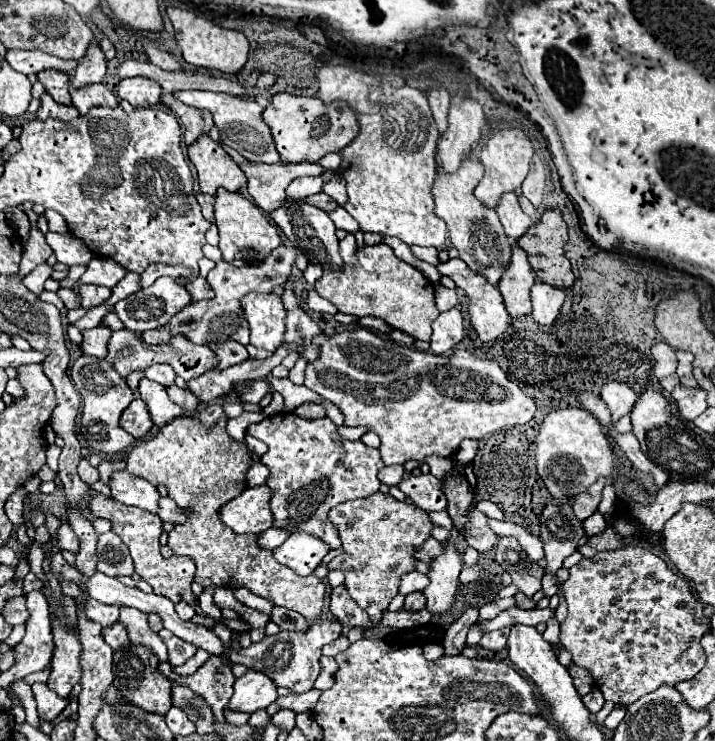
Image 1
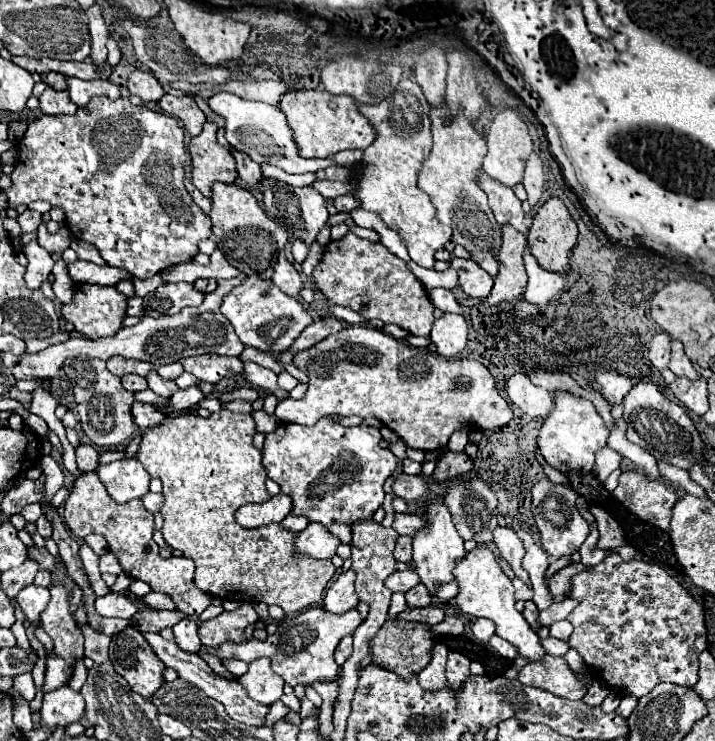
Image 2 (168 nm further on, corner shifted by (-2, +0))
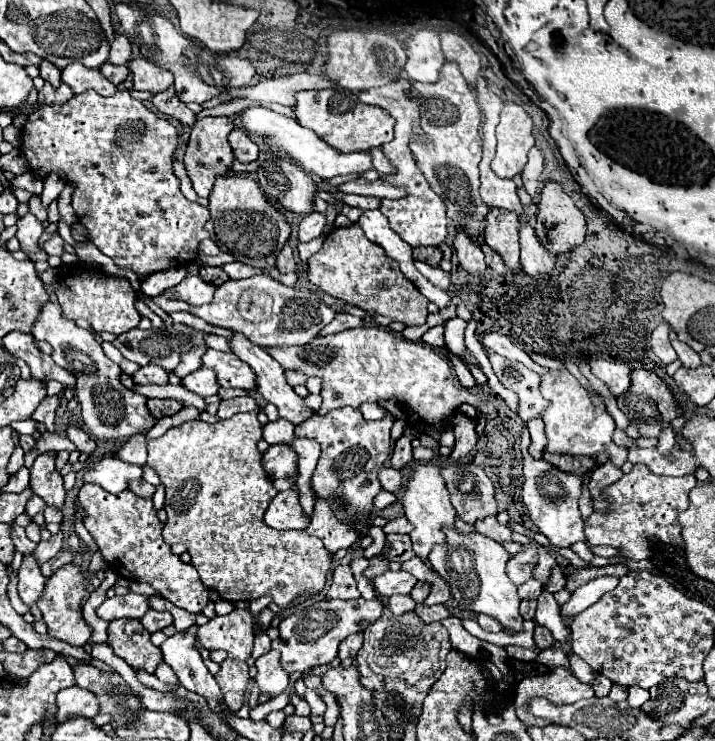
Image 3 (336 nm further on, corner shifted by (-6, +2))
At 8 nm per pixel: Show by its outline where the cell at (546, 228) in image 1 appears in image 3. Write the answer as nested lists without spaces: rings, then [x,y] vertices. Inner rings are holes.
[[[547,182],[535,222],[535,234],[543,248],[559,256],[585,240],[585,216],[555,182]]]

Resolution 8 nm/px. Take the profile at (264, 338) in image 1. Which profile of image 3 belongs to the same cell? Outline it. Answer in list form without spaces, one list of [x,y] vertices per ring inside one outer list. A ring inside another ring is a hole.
[[[255,274],[245,280],[229,280],[215,290],[215,296],[209,304],[191,308],[191,312],[213,326],[229,328],[247,336],[261,348],[309,344],[319,330],[335,318],[335,312],[323,304],[315,292],[289,288],[269,274]]]

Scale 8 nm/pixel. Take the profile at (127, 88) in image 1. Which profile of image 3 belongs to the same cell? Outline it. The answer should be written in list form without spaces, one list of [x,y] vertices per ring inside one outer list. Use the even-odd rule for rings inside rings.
[[[137,58],[129,62],[129,70],[133,72],[133,88],[147,90],[151,94],[163,92],[173,86],[173,74],[169,70],[161,70],[145,58]]]

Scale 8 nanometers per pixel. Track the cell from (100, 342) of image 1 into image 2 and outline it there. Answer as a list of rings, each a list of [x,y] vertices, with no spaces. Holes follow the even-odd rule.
[[[81,284],[75,288],[73,300],[67,306],[61,306],[61,316],[75,326],[75,330],[91,340],[101,336],[113,336],[121,324],[127,310],[127,296],[117,292],[115,286],[97,286],[97,284]]]

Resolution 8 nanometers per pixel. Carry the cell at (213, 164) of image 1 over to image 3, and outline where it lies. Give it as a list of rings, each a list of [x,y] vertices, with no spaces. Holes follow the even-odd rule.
[[[207,116],[207,118],[197,120],[193,130],[191,130],[191,138],[189,138],[189,144],[187,144],[183,164],[187,168],[187,174],[189,174],[191,182],[193,182],[193,190],[203,198],[209,196],[215,178],[229,174],[229,170],[233,166],[235,156],[233,156],[233,150],[231,150],[229,142],[227,142],[227,136],[233,128],[235,126],[229,118],[211,118],[211,116]]]

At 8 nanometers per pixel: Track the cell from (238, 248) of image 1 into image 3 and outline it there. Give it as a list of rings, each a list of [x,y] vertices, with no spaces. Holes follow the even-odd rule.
[[[219,176],[209,196],[209,212],[211,220],[207,230],[211,240],[215,240],[221,250],[233,254],[235,260],[265,272],[277,266],[277,254],[289,240],[291,228],[285,218],[265,200],[259,184],[253,178]]]

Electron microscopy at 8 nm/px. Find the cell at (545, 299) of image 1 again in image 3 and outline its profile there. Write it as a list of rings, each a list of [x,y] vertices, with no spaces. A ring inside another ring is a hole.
[[[523,224],[519,228],[519,236],[521,236],[521,266],[523,272],[529,276],[535,274],[547,274],[555,268],[555,256],[551,256],[537,240],[533,226],[531,224]]]

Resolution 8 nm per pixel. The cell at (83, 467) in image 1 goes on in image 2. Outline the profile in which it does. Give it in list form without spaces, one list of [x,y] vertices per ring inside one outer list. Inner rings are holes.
[[[79,444],[75,452],[77,452],[77,466],[79,466],[79,470],[83,470],[83,472],[95,472],[97,470],[97,466],[99,466],[99,462],[97,462],[99,452],[93,446]]]

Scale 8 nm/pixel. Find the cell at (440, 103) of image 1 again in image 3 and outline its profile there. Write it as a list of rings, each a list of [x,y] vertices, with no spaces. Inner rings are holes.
[[[419,30],[407,40],[407,64],[405,72],[415,82],[433,84],[439,80],[439,72],[445,64],[445,56],[439,44],[439,34],[435,30]]]

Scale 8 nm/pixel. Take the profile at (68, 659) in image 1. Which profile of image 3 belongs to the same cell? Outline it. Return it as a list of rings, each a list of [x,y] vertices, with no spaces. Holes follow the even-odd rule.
[[[67,564],[63,568],[59,568],[45,582],[45,592],[43,592],[41,600],[37,602],[37,606],[43,614],[43,620],[45,620],[51,636],[59,636],[61,640],[67,640],[71,646],[85,646],[85,642],[91,636],[91,628],[85,624],[83,614],[81,614],[81,602],[85,596],[87,596],[85,578],[75,564]]]

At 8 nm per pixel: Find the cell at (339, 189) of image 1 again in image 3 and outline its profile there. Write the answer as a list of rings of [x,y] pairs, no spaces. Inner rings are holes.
[[[235,128],[231,134],[229,134],[229,144],[233,148],[233,154],[239,162],[253,162],[257,160],[257,154],[259,154],[259,148],[257,144],[239,128]]]

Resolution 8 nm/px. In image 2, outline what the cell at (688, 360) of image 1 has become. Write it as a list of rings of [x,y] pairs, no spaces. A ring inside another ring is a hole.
[[[673,340],[671,342],[671,362],[669,362],[669,370],[675,374],[675,376],[685,376],[689,380],[695,380],[699,378],[697,370],[693,368],[691,360],[685,356],[683,352],[683,344],[679,340]]]

